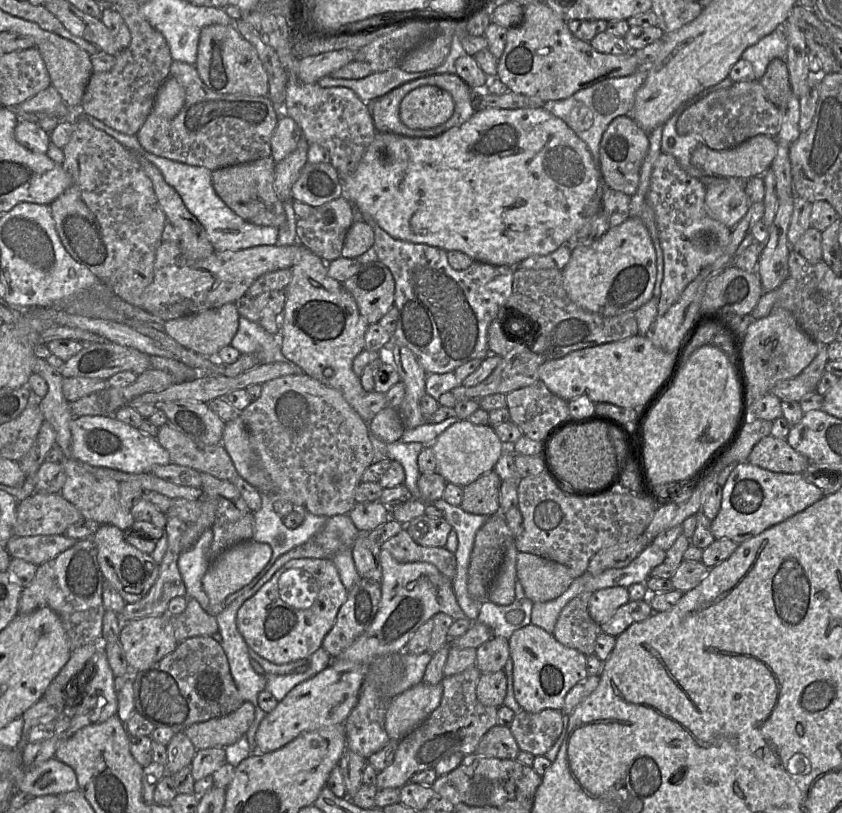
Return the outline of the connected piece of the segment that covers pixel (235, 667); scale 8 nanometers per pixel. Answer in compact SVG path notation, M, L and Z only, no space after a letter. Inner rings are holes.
M252 588L237 597L217 616L219 627L217 639L227 656L230 670L237 689L244 701L254 706L254 720L251 725L258 726L266 714L258 705L258 695L266 689L266 675L260 675L251 666L249 647L237 627L237 612L242 604L254 595Z

